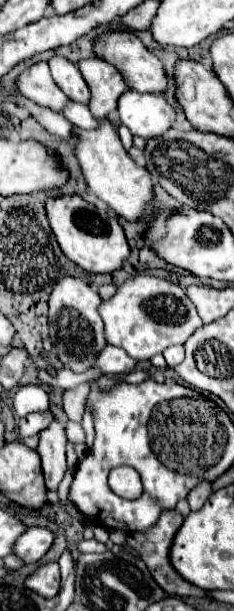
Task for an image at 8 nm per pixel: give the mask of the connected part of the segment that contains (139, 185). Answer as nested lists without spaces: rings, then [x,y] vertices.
[[[109,119],[99,121],[97,129],[83,131],[79,127],[73,127],[73,153],[79,161],[79,167],[87,179],[89,189],[103,201],[107,203],[115,213],[129,221],[137,219],[149,219],[147,213],[147,203],[153,197],[153,183],[149,173],[139,167],[125,151],[121,145],[121,139],[117,135],[115,125]]]

